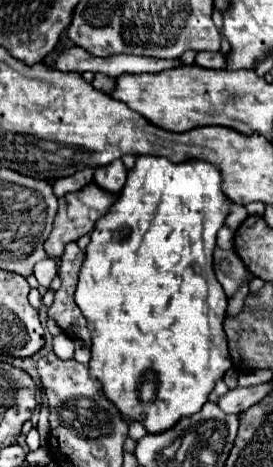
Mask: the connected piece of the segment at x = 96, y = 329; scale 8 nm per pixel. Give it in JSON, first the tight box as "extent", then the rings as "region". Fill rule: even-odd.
{"extent":[75,155,233,433],"region":[[[141,155],[141,157],[137,157],[135,167],[127,175],[127,183],[121,191],[119,201],[113,205],[113,209],[101,221],[97,221],[95,231],[91,233],[91,243],[87,247],[87,259],[83,261],[83,267],[79,273],[79,285],[75,291],[75,303],[79,305],[79,309],[83,311],[83,315],[87,319],[87,327],[89,327],[89,333],[93,339],[89,373],[91,373],[91,377],[97,377],[103,383],[105,397],[109,397],[109,401],[113,401],[113,405],[117,405],[119,413],[123,415],[123,421],[127,421],[127,423],[139,421],[139,423],[143,423],[147,433],[161,433],[165,429],[171,429],[173,425],[177,425],[177,421],[181,417],[189,417],[189,415],[201,411],[201,407],[209,401],[209,393],[213,391],[215,383],[219,379],[223,379],[223,375],[233,367],[233,363],[229,359],[227,337],[221,327],[221,323],[225,319],[227,297],[225,297],[225,291],[221,289],[221,283],[215,279],[215,273],[211,267],[215,237],[217,237],[217,231],[225,223],[229,207],[231,207],[231,201],[221,193],[221,175],[211,163],[205,163],[205,161],[171,163],[161,157]],[[145,373],[155,375],[155,401],[153,403],[143,403],[139,397],[139,385],[141,385],[141,377]]]}

